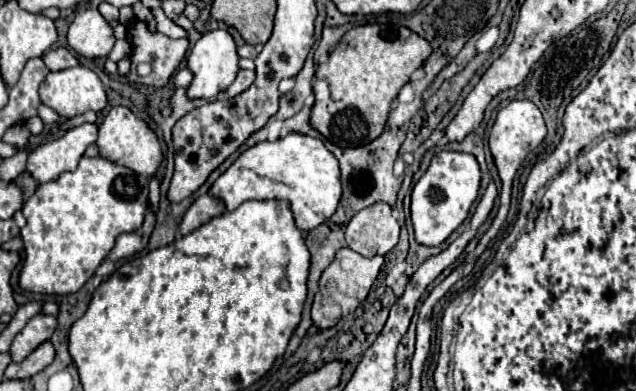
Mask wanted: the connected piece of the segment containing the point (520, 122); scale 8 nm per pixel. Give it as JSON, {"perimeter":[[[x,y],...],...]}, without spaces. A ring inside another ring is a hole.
{"perimeter":[[[512,100],[506,108],[502,108],[502,110],[498,112],[496,122],[494,122],[494,126],[492,126],[492,130],[490,130],[488,146],[490,146],[490,152],[492,152],[492,156],[494,156],[494,162],[496,162],[500,180],[502,180],[502,190],[500,190],[499,194],[500,205],[491,226],[480,238],[477,247],[473,251],[473,254],[477,258],[485,251],[489,242],[496,237],[506,220],[511,203],[514,174],[516,174],[518,166],[520,166],[522,160],[526,158],[526,154],[532,152],[532,150],[544,140],[544,136],[546,136],[544,118],[542,118],[540,110],[538,110],[530,100]]]}

